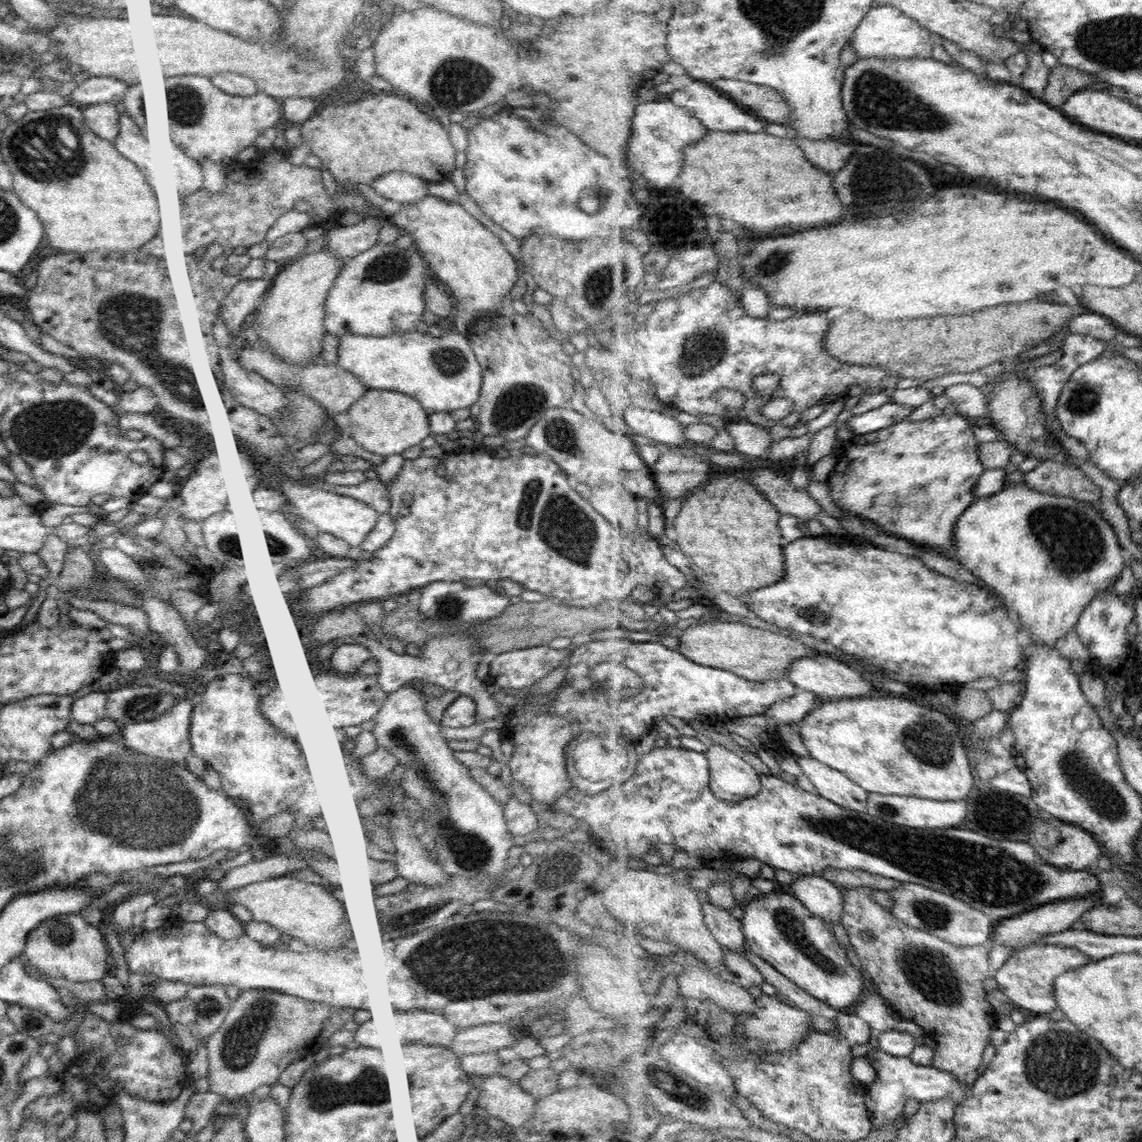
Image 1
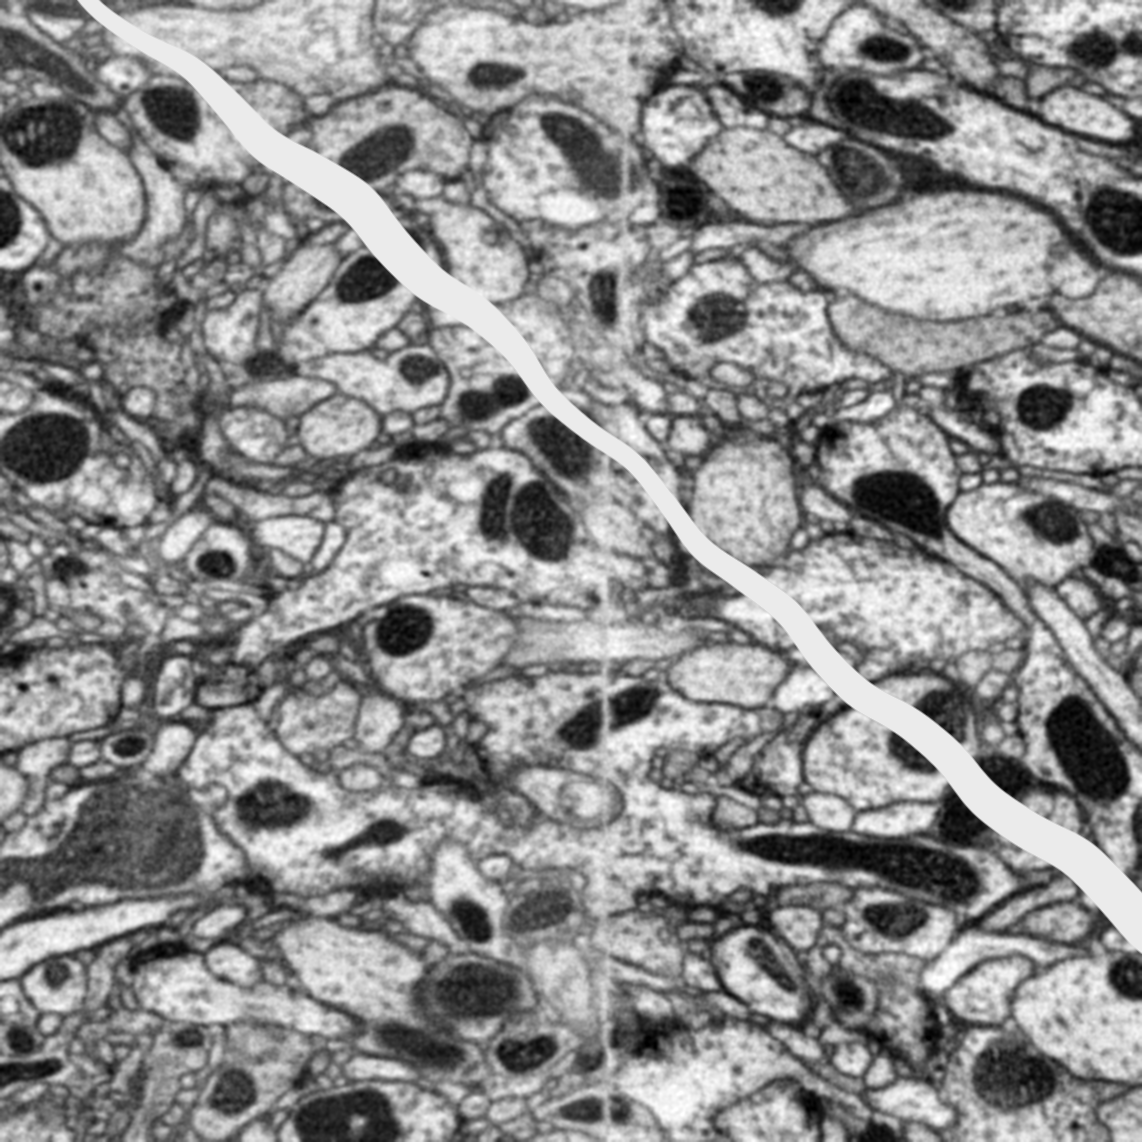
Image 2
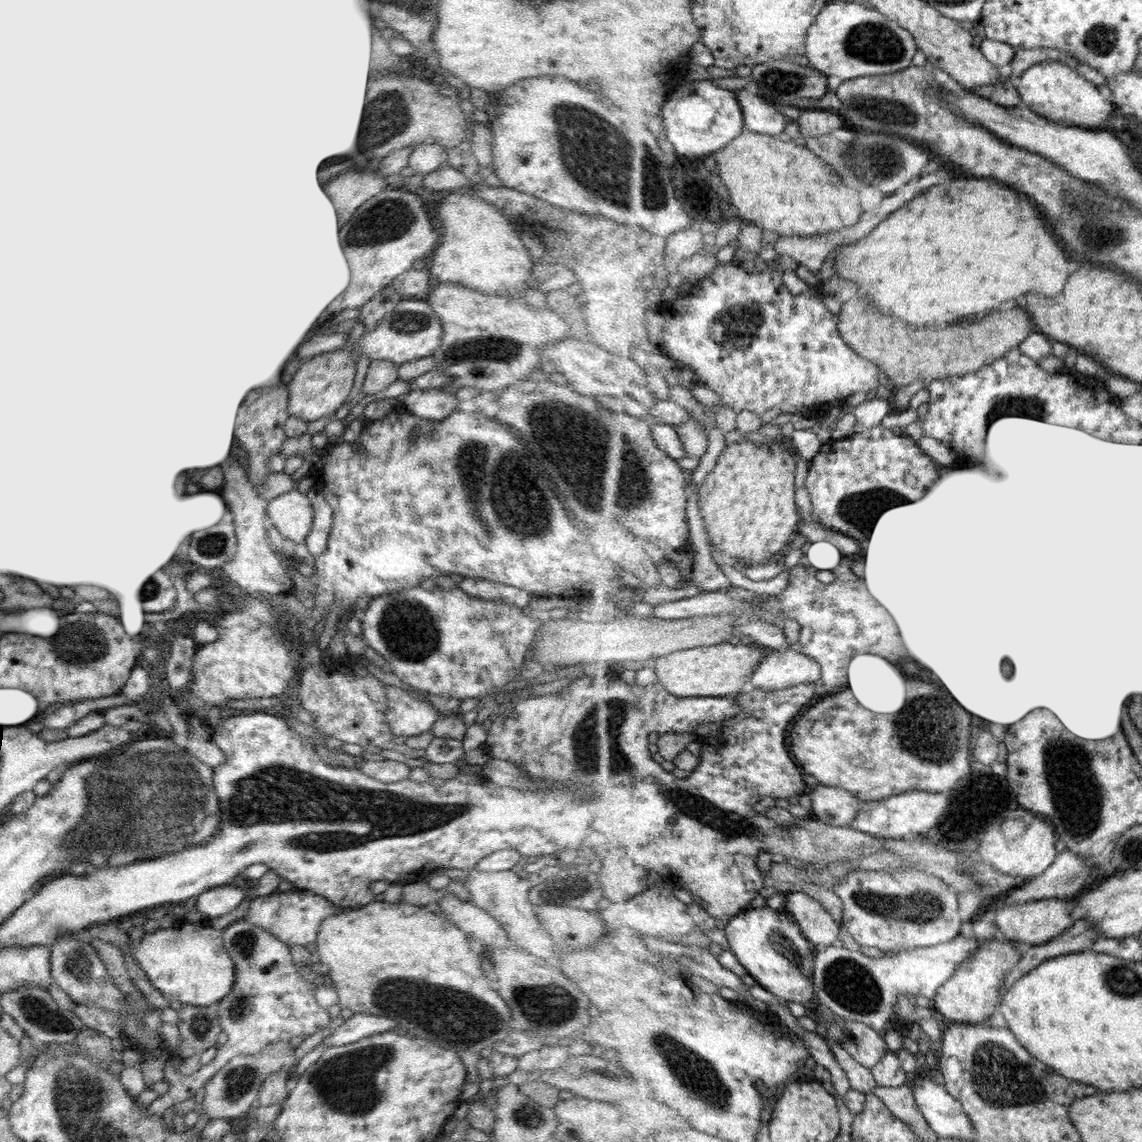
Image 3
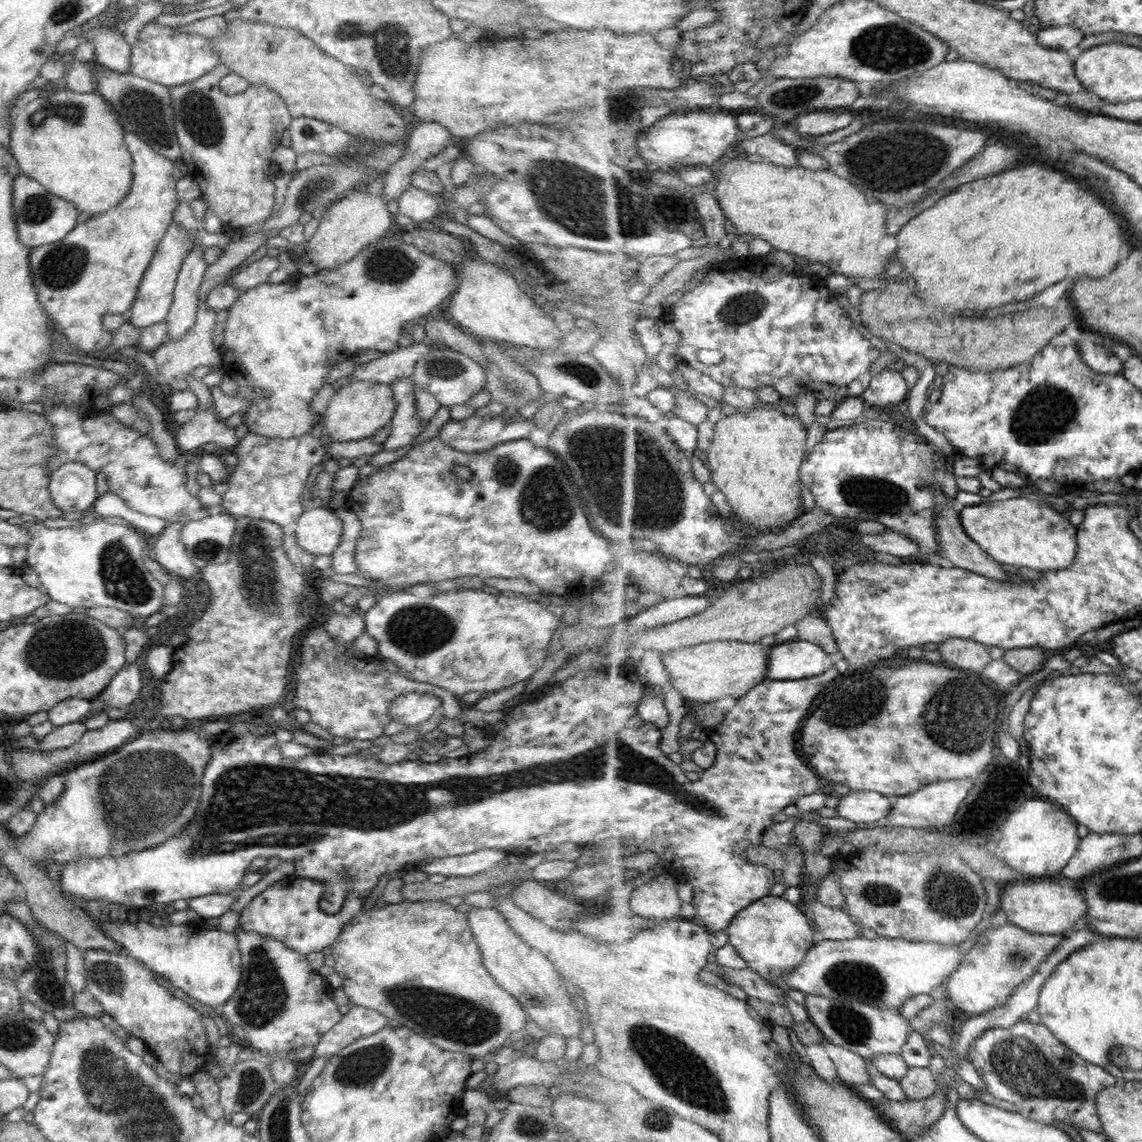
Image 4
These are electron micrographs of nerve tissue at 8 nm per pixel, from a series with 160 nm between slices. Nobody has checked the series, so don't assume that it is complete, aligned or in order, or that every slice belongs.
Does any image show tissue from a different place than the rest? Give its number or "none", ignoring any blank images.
none

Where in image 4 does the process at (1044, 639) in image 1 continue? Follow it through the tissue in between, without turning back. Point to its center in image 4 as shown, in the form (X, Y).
(1027, 534)

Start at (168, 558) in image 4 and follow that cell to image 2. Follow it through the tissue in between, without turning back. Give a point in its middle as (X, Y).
(183, 533)

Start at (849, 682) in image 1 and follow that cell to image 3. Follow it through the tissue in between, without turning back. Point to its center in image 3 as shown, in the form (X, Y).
(783, 670)

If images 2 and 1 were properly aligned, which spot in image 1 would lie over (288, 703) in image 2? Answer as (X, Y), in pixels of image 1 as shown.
(323, 674)

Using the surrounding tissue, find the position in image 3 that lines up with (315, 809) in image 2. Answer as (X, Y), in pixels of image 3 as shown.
(335, 801)

